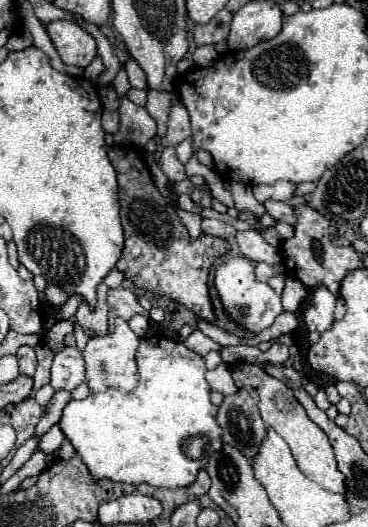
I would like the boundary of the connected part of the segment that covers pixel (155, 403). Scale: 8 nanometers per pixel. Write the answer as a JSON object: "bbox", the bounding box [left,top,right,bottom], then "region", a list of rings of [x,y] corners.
{"bbox":[59,337,221,487],"region":[[[143,337],[137,349],[139,385],[131,393],[107,389],[103,393],[89,393],[81,401],[67,403],[59,421],[61,431],[75,447],[77,455],[87,465],[93,481],[109,479],[129,485],[147,483],[151,487],[189,487],[197,471],[207,465],[211,453],[221,449],[221,427],[215,421],[217,407],[209,401],[209,385],[205,381],[203,357],[187,349],[181,341],[167,337]]]}

